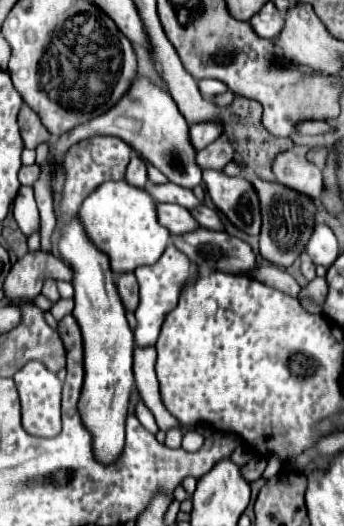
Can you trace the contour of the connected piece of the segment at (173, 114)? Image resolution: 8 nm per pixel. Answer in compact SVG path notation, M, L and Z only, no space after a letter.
M137 77L127 89L127 93L111 109L61 135L51 147L51 159L61 159L73 143L95 135L115 135L123 139L135 149L137 155L157 167L171 183L177 183L187 189L193 189L201 183L201 169L195 163L197 151L189 139L189 125L173 97L159 85L155 85L149 77Z

